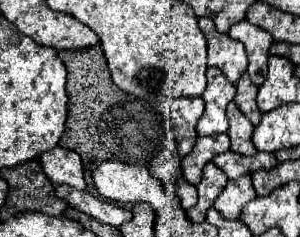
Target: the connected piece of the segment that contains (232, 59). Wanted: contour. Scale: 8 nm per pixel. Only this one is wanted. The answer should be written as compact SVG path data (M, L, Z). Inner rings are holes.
M198 18L198 26L208 40L208 66L220 68L226 78L236 84L236 80L248 68L248 58L242 42L232 40L228 34L220 34L212 18Z

